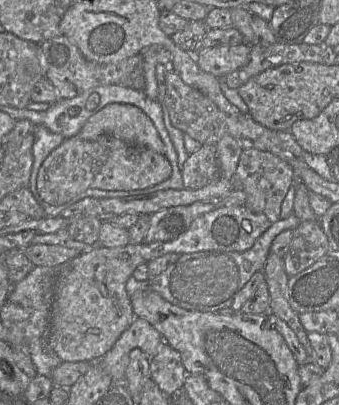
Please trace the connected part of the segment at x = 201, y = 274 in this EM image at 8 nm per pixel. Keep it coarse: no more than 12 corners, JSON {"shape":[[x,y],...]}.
{"shape":[[279,219],[244,252],[182,254],[160,275],[131,276],[188,311],[230,308],[270,246],[300,220]]}

